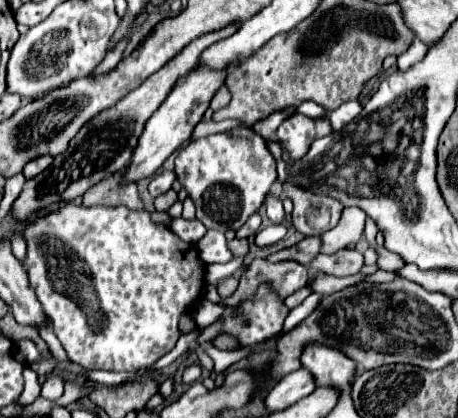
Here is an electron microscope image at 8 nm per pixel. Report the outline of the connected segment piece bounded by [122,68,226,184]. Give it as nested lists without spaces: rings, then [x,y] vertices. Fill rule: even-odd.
[[[198,68],[190,78],[186,78],[186,80],[176,84],[176,88],[162,102],[162,106],[146,122],[144,132],[138,138],[138,144],[136,144],[136,148],[132,152],[130,164],[124,170],[122,184],[138,182],[142,178],[152,176],[174,150],[178,150],[186,140],[190,140],[192,128],[202,120],[202,116],[204,116],[204,112],[206,112],[206,108],[210,104],[210,98],[222,86],[224,76],[226,76],[226,70],[216,72],[216,70],[210,70],[210,68]]]

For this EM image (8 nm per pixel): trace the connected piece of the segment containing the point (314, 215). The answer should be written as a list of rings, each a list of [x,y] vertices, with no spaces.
[[[292,184],[284,186],[284,194],[294,202],[292,222],[304,236],[320,236],[338,224],[344,208],[338,200],[312,194],[310,190],[296,188]]]

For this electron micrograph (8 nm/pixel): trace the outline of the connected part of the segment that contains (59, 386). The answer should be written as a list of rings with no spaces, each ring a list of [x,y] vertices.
[[[50,376],[42,384],[40,395],[46,399],[58,400],[64,391],[64,380],[59,376]]]

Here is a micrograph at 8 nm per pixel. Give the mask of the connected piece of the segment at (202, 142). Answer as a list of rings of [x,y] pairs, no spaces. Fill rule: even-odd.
[[[238,126],[228,132],[218,132],[206,138],[190,140],[176,156],[176,174],[180,184],[186,188],[186,192],[196,204],[196,218],[208,230],[222,230],[222,232],[238,230],[254,212],[258,212],[270,192],[270,186],[278,180],[276,160],[268,150],[266,140],[248,126]]]

